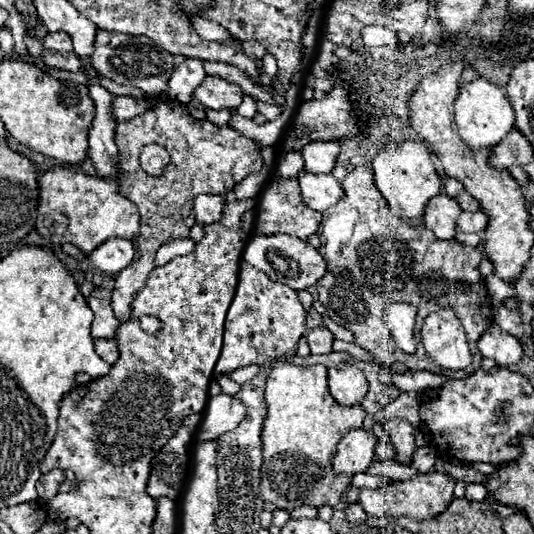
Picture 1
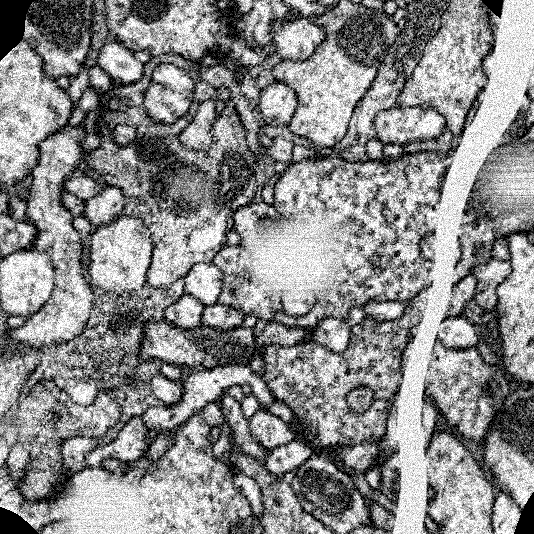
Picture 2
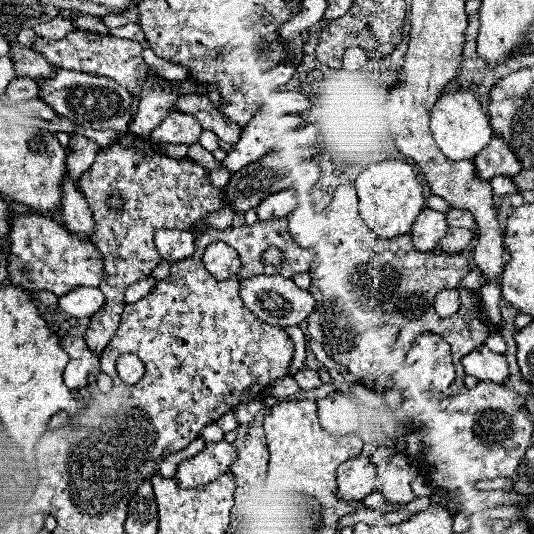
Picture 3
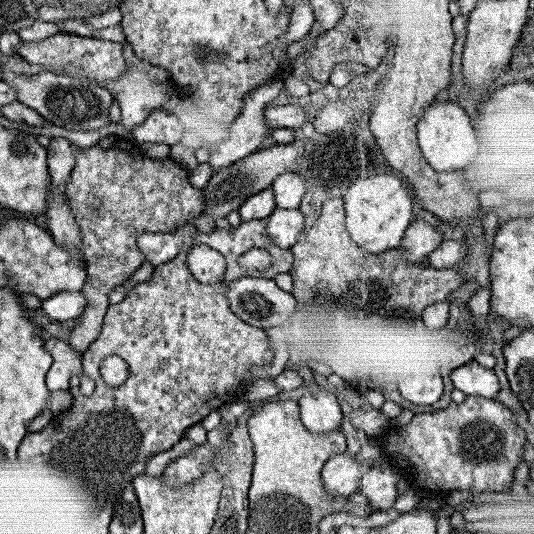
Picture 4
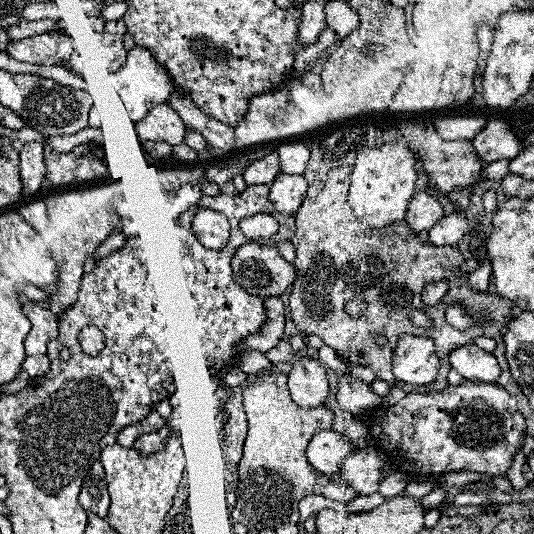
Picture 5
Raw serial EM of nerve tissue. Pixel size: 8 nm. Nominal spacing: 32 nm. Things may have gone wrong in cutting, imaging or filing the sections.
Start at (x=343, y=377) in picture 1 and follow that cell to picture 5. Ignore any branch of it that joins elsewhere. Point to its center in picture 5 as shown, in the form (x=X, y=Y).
(x=307, y=382)

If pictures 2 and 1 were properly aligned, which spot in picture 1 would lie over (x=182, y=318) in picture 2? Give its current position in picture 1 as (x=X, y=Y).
(x=319, y=147)

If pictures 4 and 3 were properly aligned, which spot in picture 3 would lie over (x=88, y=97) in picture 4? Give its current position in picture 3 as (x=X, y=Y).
(x=107, y=95)

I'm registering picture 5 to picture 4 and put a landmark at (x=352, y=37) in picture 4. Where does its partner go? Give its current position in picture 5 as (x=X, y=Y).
(x=367, y=52)

